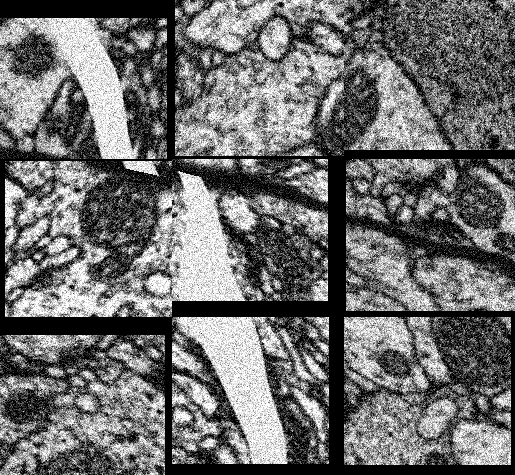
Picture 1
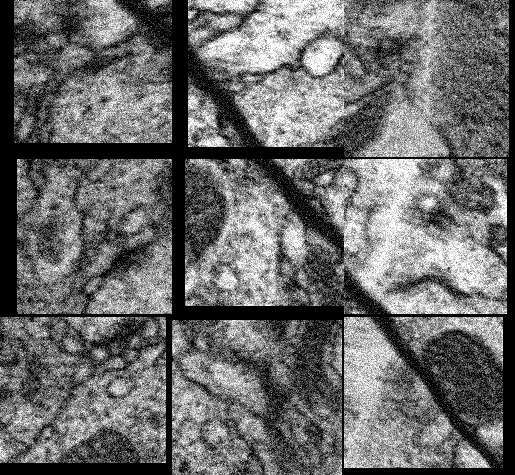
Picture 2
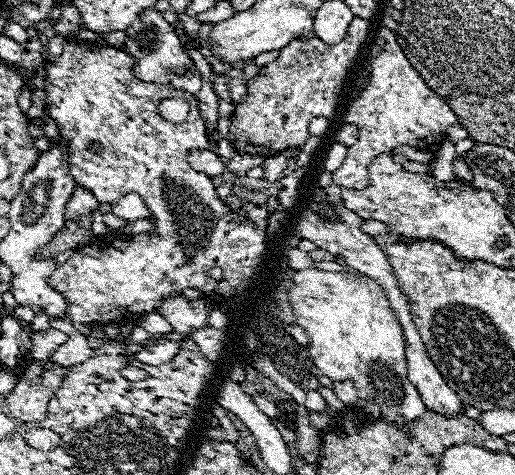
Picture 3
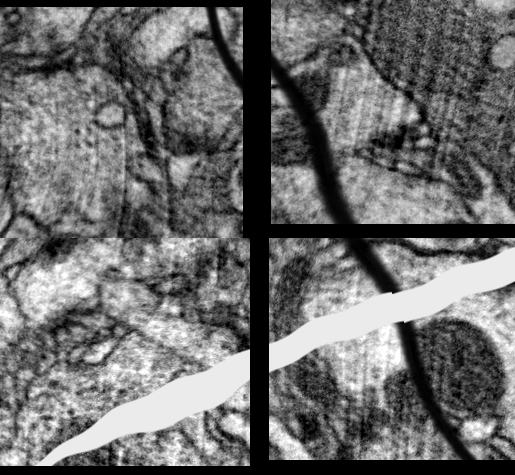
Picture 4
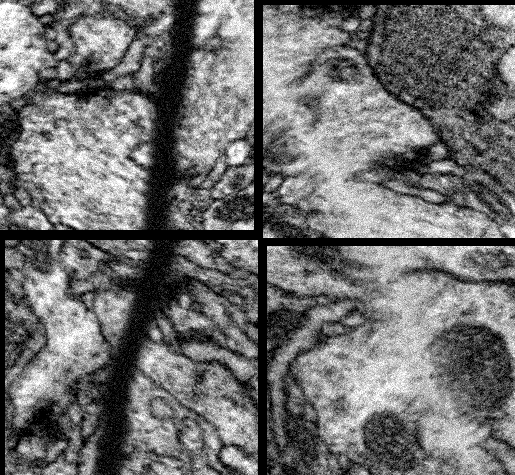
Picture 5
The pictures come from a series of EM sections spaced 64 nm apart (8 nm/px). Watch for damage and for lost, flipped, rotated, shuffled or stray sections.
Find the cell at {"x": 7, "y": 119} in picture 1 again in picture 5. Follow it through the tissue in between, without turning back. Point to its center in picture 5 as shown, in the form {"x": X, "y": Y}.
{"x": 100, "y": 44}

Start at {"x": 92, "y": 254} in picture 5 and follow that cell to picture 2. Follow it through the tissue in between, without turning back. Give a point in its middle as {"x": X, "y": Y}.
{"x": 95, "y": 224}

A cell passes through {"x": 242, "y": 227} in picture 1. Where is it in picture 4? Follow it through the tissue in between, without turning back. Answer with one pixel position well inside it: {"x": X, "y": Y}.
{"x": 226, "y": 231}

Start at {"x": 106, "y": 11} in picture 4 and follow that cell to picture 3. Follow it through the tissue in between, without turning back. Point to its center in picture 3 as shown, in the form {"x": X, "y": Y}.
{"x": 177, "y": 3}

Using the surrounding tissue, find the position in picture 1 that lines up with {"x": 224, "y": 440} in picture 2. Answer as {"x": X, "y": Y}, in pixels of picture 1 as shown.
{"x": 191, "y": 426}

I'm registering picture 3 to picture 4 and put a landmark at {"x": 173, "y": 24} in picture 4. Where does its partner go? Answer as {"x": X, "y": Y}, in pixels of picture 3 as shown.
{"x": 264, "y": 25}

